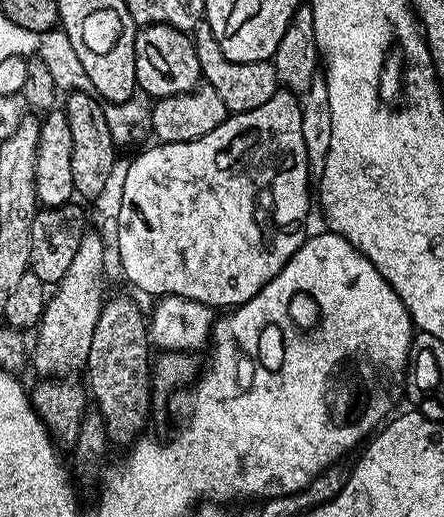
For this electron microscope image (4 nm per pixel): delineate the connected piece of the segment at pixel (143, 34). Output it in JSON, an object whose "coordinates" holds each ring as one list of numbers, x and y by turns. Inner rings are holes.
{"coordinates":[[150,24,137,30,134,69,137,88,152,95,153,100,182,95,202,83,195,38,189,32,172,28,170,24]]}

